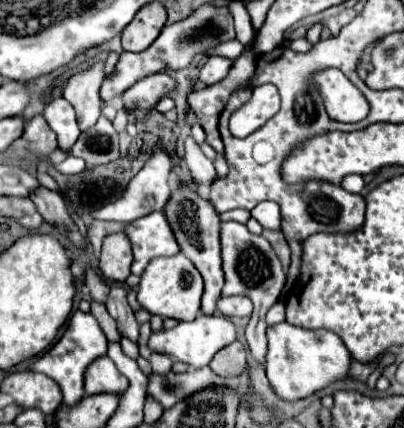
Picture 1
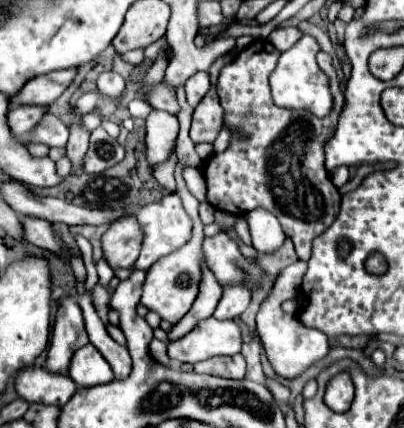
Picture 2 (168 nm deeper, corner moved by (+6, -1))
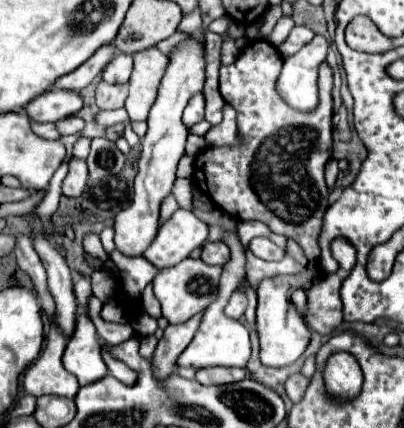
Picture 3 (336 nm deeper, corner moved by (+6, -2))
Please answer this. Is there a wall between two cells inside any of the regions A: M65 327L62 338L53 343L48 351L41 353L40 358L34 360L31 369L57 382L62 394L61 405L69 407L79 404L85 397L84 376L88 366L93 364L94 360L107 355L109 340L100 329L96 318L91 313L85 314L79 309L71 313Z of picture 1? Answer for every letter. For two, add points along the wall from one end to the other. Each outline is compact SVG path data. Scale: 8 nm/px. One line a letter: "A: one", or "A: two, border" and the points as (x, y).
A: one

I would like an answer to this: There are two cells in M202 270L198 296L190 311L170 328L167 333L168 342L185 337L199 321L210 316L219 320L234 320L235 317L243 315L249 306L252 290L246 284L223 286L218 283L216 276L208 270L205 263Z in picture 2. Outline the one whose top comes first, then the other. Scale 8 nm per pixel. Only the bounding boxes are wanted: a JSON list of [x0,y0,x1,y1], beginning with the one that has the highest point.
[[168,264,223,342],[213,284,251,320]]

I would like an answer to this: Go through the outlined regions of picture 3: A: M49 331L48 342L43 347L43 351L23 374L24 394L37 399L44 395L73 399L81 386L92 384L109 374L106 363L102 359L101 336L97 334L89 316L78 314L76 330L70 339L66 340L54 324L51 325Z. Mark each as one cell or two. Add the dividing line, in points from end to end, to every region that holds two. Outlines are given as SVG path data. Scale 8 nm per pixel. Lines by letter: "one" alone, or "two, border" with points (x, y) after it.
A: two, border (66, 340), (61, 361), (75, 377), (80, 387)

